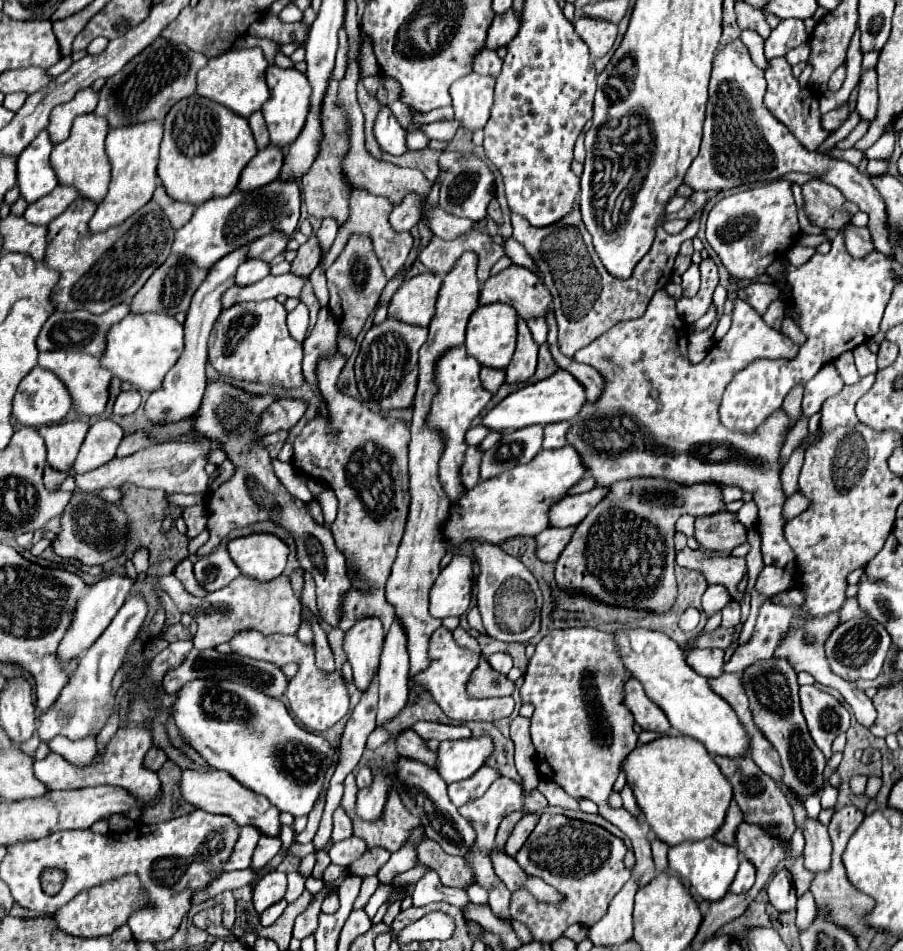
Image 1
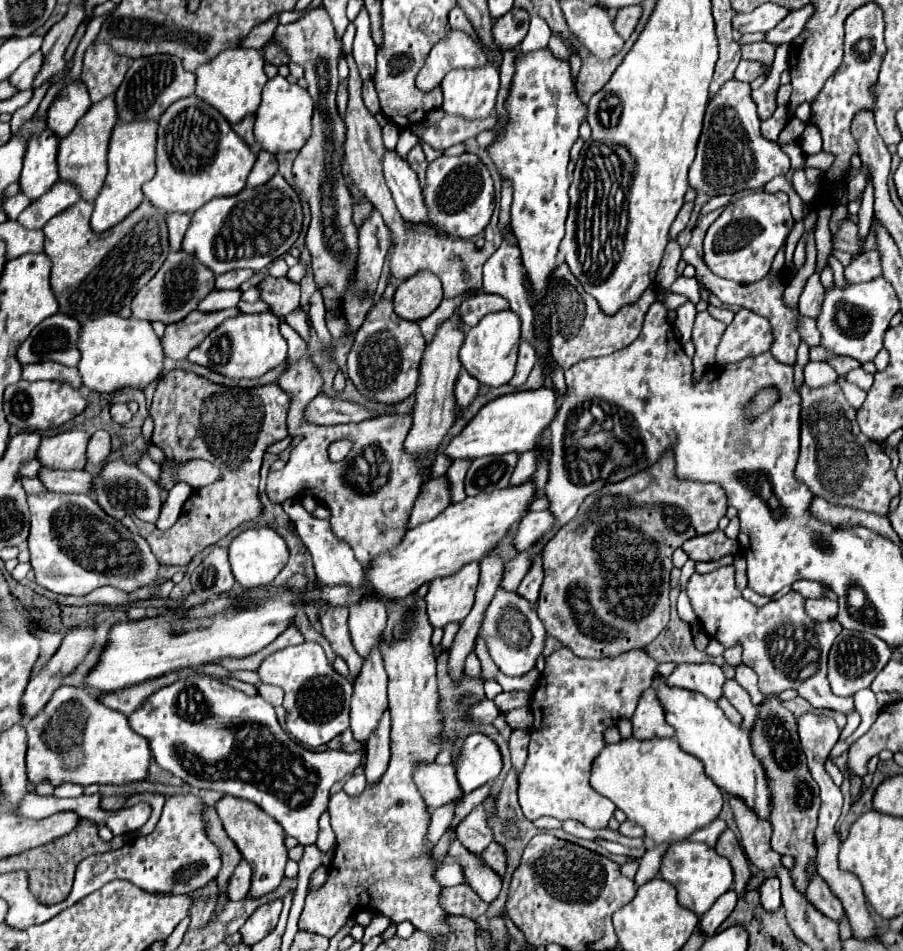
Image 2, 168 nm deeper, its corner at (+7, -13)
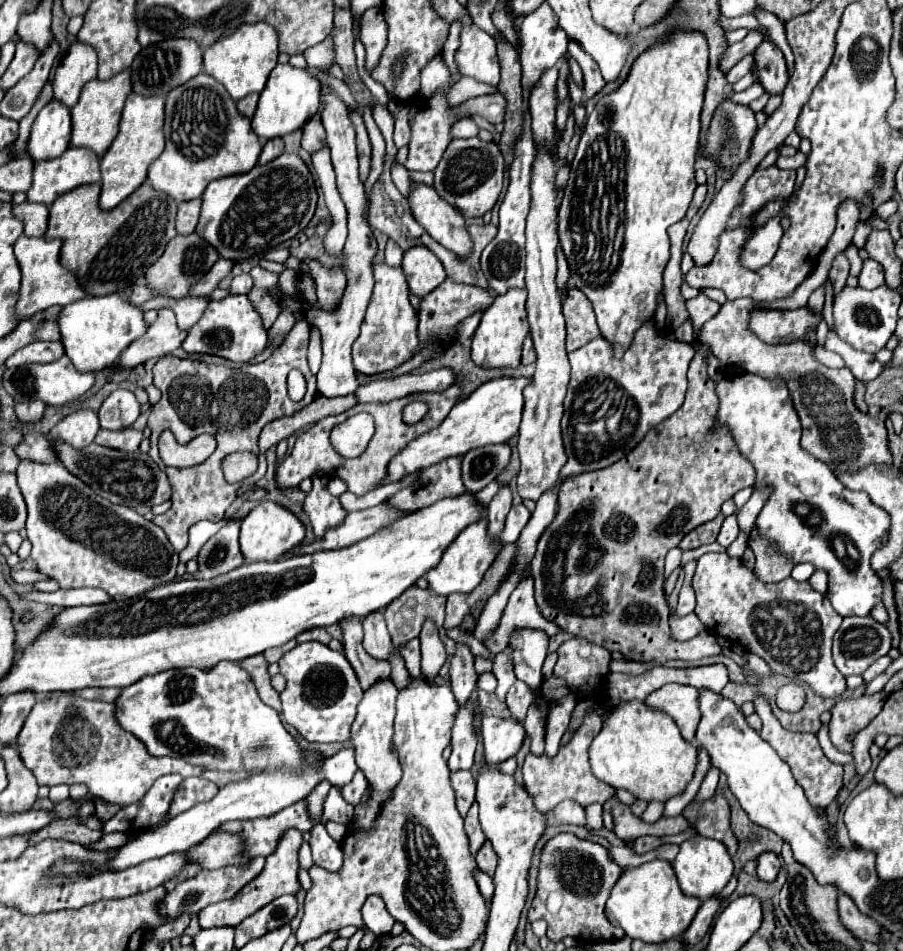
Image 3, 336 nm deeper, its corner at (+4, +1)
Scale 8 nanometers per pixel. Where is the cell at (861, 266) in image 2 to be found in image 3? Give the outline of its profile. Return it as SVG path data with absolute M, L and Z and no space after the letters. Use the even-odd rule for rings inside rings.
M866 258L864 264L862 264L862 272L858 276L858 282L866 290L872 290L872 288L880 286L884 282L884 270L882 270L882 266L876 260Z

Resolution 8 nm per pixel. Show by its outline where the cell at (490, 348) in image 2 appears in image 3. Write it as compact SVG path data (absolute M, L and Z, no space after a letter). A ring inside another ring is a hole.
M508 290L508 294L496 296L494 304L482 314L480 326L472 338L472 360L482 368L518 368L522 342L526 336L526 290Z

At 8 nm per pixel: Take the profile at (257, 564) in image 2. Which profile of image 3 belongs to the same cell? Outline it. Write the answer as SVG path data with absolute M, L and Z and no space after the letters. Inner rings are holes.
M262 502L256 506L244 520L240 528L240 550L246 562L274 562L288 554L304 540L304 526L302 522L286 508L274 502Z

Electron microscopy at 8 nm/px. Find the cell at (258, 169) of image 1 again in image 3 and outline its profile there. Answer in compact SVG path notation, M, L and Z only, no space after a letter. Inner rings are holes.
M272 138L272 140L268 140L268 142L264 144L262 154L260 154L260 158L258 158L258 164L268 164L268 162L272 162L274 158L278 158L282 152L284 152L284 142L282 142L282 138Z

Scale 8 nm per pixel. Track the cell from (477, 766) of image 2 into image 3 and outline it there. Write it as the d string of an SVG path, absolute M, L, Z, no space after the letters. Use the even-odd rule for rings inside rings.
M482 718L482 736L484 736L484 758L488 764L500 764L512 758L526 736L526 730L516 720L502 718Z

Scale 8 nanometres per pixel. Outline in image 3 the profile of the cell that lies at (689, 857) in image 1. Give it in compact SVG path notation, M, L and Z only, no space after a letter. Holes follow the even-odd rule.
M696 834L694 838L684 840L680 844L680 852L678 852L676 860L672 862L672 866L678 876L678 884L680 884L682 892L698 898L702 902L708 900L710 896L720 894L734 872L734 862L732 862L732 856L728 854L728 848L722 842L718 842L714 838L700 836L700 834Z

